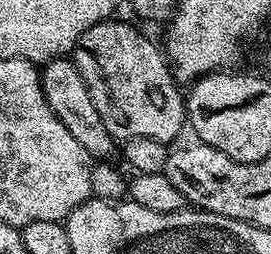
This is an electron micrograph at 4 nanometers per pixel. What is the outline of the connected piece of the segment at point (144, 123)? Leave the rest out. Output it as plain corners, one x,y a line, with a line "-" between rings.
111,16
105,22
92,24
88,32
72,51
72,61
80,72
104,120
104,128
115,140
125,140
132,136
152,136
167,144
187,125
186,104
183,91
170,71
169,61
150,38
145,38
134,26
126,22
117,22

